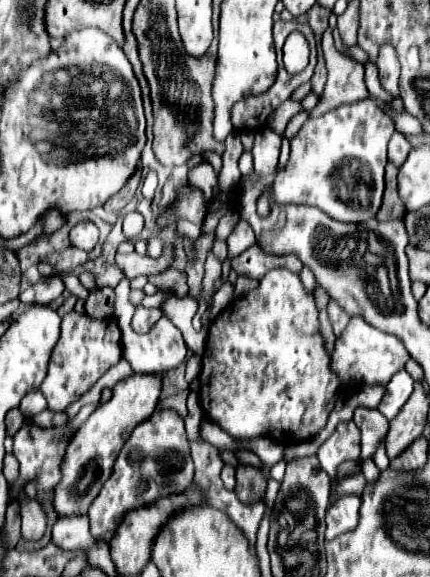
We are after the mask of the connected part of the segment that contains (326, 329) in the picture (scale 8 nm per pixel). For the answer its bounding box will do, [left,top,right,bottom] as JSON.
[319,309,336,355]

